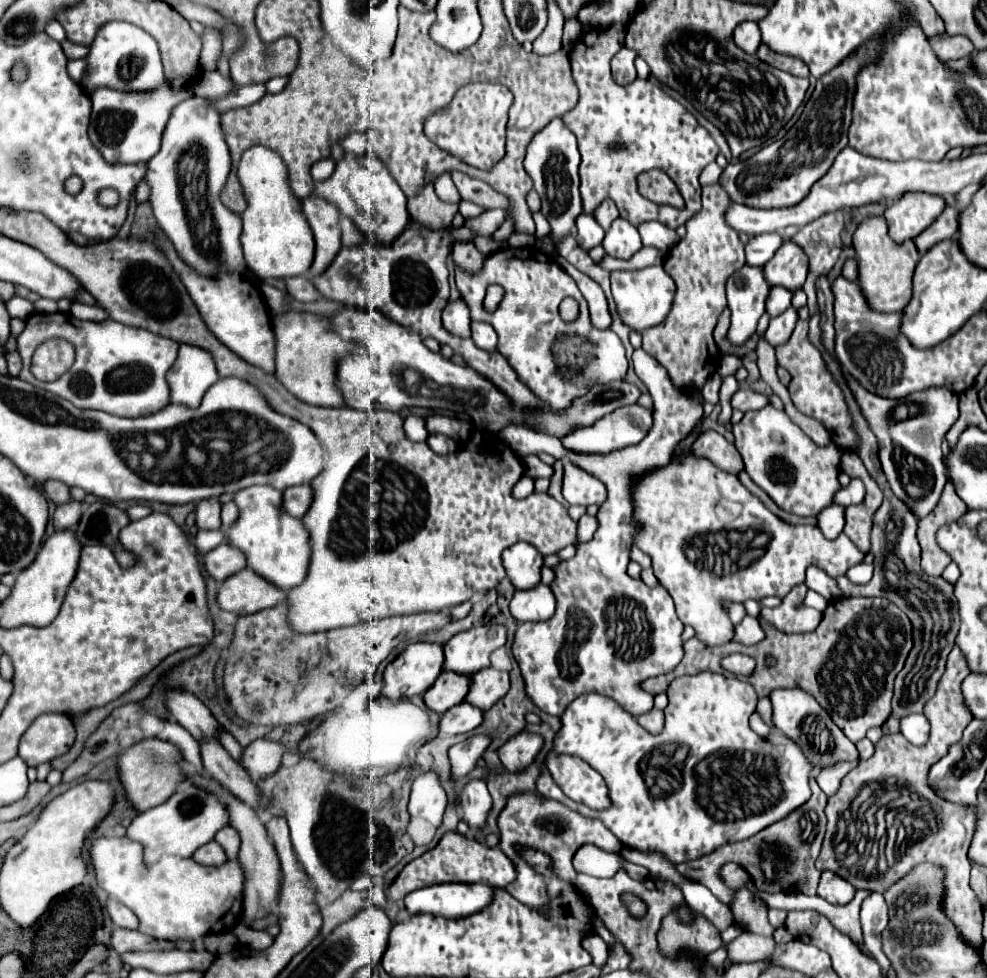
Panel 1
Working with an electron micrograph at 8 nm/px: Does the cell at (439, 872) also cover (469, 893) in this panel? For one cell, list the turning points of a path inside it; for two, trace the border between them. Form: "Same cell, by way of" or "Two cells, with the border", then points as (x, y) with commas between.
Two cells, with the border (403, 901), (408, 894), (436, 884), (452, 882), (486, 883), (494, 887)

